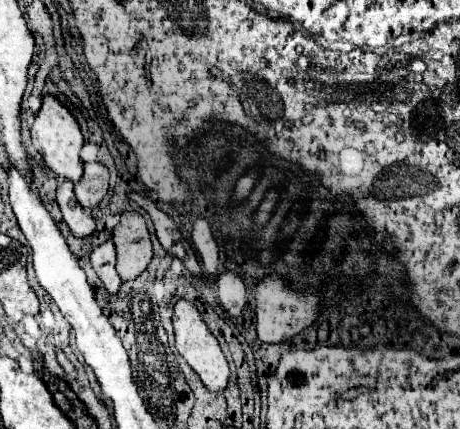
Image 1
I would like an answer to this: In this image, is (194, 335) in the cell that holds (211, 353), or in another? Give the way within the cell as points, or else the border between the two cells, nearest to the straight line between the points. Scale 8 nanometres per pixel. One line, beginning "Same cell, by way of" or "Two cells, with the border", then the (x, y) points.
Same cell, by way of (202, 344)

